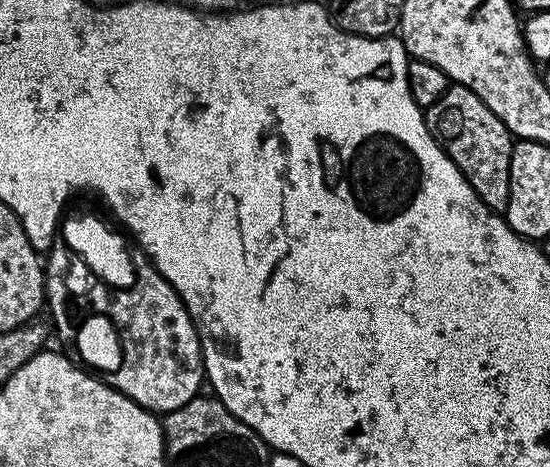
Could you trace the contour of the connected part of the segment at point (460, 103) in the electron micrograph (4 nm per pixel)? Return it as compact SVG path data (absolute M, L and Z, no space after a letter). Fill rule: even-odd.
M453 83L431 107L424 110L425 122L439 147L463 171L467 183L488 209L504 214L509 202L509 176L515 138L503 122L467 87Z

